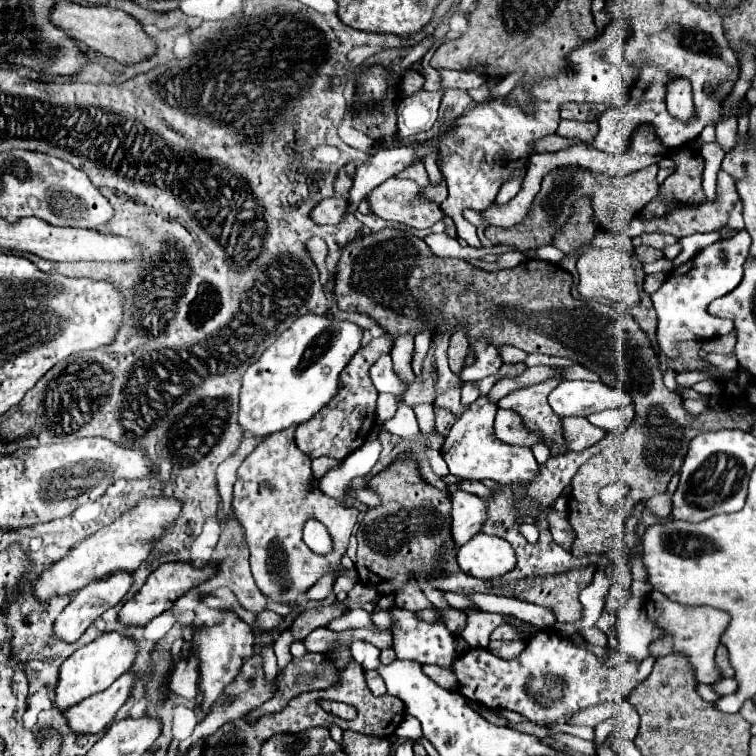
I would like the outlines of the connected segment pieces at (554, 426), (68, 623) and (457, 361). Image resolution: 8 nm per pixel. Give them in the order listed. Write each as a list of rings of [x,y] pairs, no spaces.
[[[553,368],[557,374],[545,382],[531,384],[525,388],[517,388],[509,392],[505,398],[501,398],[497,404],[501,408],[509,408],[517,412],[523,418],[523,424],[529,432],[533,432],[533,426],[539,428],[539,434],[543,440],[549,442],[551,456],[563,456],[567,454],[567,438],[563,434],[563,418],[555,414],[547,402],[547,396],[551,390],[563,382],[563,368]]]
[[[121,570],[115,574],[109,574],[107,580],[89,582],[83,590],[79,590],[75,596],[71,596],[69,604],[63,608],[63,612],[53,622],[53,638],[63,640],[63,642],[75,642],[107,608],[111,608],[123,600],[129,586],[131,586],[131,574],[121,572]]]
[[[463,330],[451,334],[447,354],[449,368],[454,374],[457,374],[463,368],[463,358],[467,354],[467,336]]]

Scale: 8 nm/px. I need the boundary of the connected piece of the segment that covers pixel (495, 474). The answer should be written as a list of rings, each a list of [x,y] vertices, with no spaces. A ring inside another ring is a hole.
[[[485,396],[477,398],[469,410],[453,424],[449,436],[441,448],[443,460],[449,466],[449,472],[467,478],[467,480],[483,480],[491,478],[495,482],[513,484],[513,482],[529,482],[537,474],[537,460],[529,448],[523,446],[509,446],[495,438],[493,434],[493,418],[497,412],[497,404],[487,402]]]

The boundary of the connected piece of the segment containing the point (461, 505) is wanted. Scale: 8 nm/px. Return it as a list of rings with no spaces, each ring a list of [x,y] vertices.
[[[457,490],[451,494],[451,504],[453,504],[453,514],[451,514],[451,538],[453,538],[453,548],[463,546],[475,532],[481,530],[481,524],[485,522],[485,504],[463,490]]]

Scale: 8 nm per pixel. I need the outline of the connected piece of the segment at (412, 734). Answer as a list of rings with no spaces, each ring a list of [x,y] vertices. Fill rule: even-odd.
[[[405,716],[405,720],[399,724],[399,728],[395,730],[395,736],[397,738],[411,738],[411,740],[419,740],[423,734],[421,734],[421,724],[417,718],[411,718],[411,716]]]

